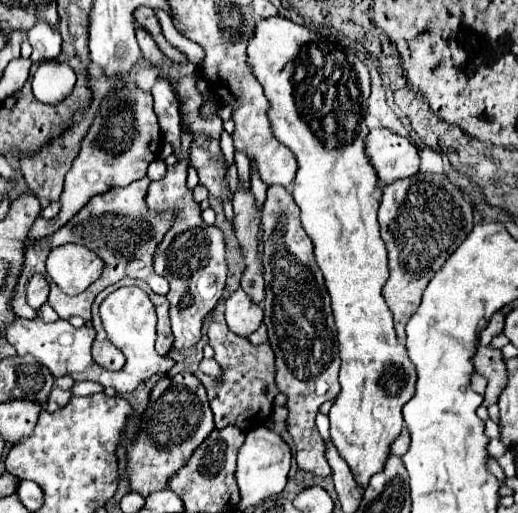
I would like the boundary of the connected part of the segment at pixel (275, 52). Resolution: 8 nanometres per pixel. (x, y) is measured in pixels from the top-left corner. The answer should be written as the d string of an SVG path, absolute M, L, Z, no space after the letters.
M278 16L256 22L254 38L248 44L248 64L270 102L268 118L274 136L288 146L298 160L292 196L302 210L302 228L314 242L316 262L326 278L338 328L341 389L330 410L330 436L340 456L352 468L358 486L366 488L370 478L382 472L386 464L390 446L404 426L402 406L414 396L416 384L414 364L406 354L406 346L396 340L392 312L382 298L382 288L388 280L388 258L376 218L380 188L376 186L376 170L370 166L366 154L368 128L364 122L364 104L370 96L370 74L366 64L352 50Z

